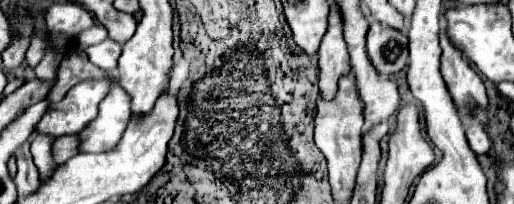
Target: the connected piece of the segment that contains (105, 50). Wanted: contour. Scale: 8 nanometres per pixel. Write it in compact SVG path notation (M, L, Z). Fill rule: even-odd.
M105 39L103 43L89 47L85 53L91 59L91 63L95 63L95 65L99 65L103 69L115 69L117 59L121 55L121 45L115 43L113 39Z

